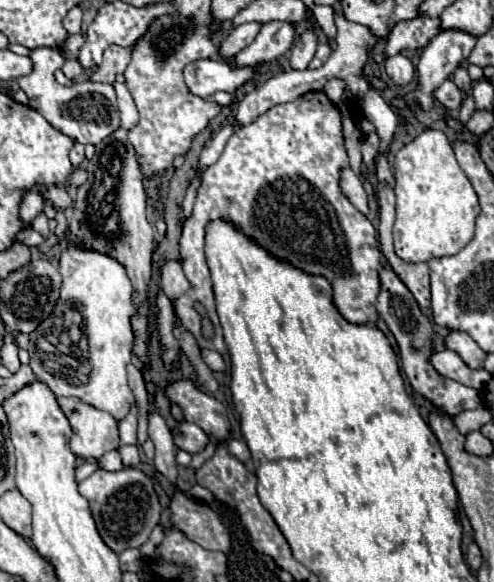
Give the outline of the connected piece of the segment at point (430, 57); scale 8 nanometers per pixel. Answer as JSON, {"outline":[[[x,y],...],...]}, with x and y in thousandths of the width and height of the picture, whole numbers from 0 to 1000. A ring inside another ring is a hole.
{"outline":[[[899,52],[891,58],[879,62],[879,69],[866,72],[866,79],[854,86],[854,96],[850,96],[850,107],[842,113],[842,124],[846,124],[846,144],[838,155],[830,155],[822,165],[806,165],[806,168],[794,168],[794,182],[802,189],[810,186],[826,186],[830,179],[846,179],[854,189],[870,192],[879,186],[879,155],[931,113],[947,103],[955,82],[964,79],[964,65],[943,58],[943,55],[931,55],[931,52]]]}

